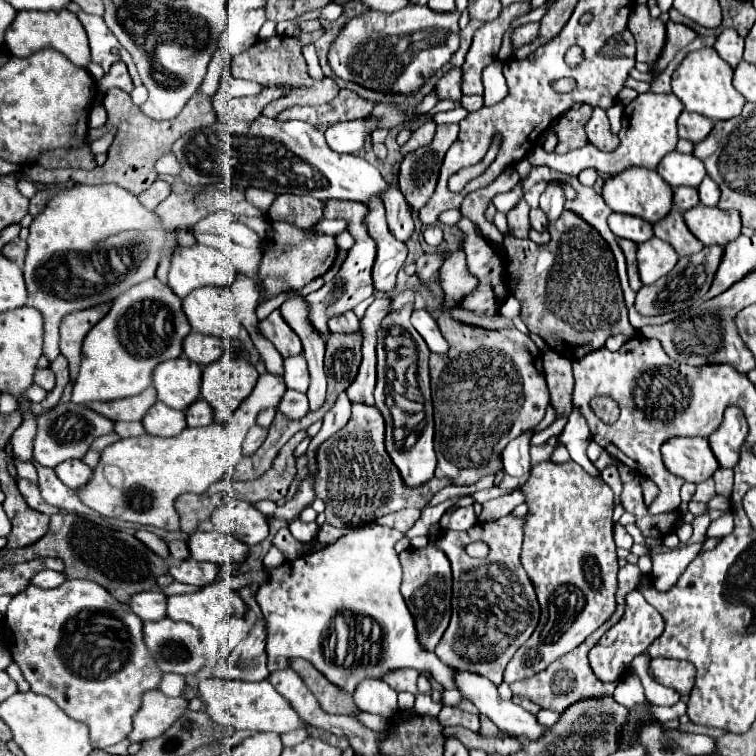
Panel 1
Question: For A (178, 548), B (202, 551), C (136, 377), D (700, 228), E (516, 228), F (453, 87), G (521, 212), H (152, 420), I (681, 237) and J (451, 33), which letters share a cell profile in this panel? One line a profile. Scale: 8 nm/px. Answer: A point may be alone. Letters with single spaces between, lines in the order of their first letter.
A
B
C
D
E G
F
H
I
J

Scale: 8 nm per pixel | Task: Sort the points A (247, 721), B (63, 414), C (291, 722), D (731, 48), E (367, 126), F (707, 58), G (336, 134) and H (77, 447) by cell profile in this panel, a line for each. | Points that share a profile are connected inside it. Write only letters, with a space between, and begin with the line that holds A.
A C
B H
D
E G
F

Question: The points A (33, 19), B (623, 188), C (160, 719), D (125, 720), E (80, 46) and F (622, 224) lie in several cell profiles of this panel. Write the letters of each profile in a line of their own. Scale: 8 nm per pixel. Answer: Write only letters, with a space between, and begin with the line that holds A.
A E
B
C
D
F

